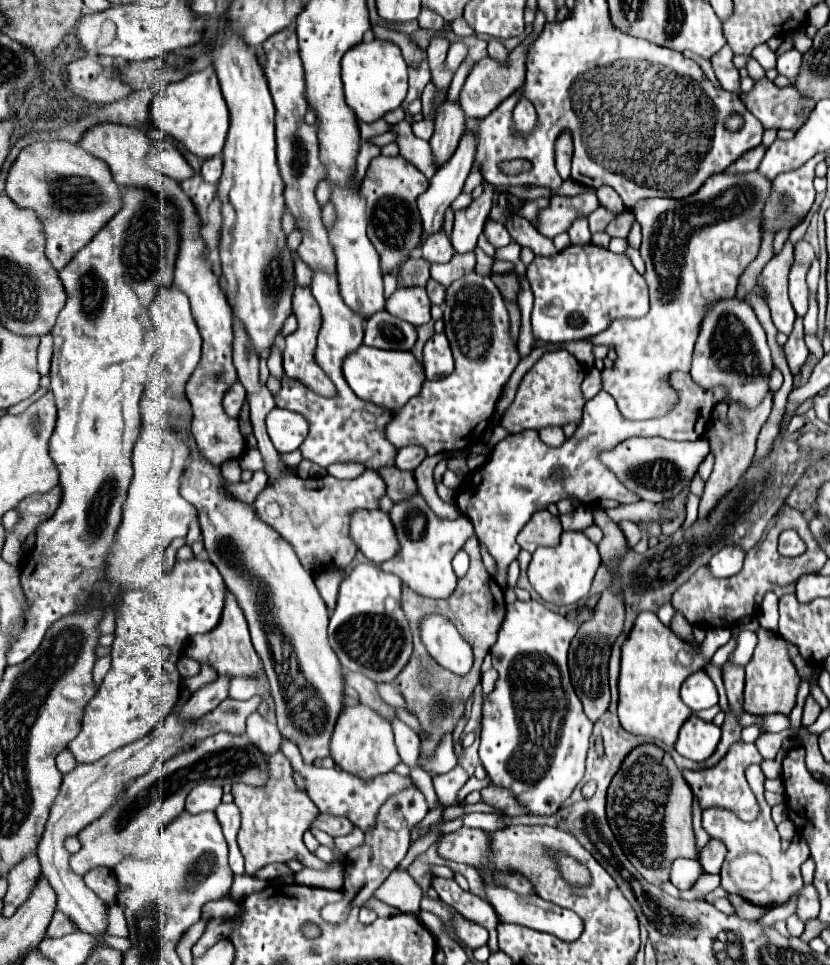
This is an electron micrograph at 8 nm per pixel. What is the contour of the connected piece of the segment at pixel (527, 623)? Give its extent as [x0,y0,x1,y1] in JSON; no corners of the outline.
[479,600,593,816]

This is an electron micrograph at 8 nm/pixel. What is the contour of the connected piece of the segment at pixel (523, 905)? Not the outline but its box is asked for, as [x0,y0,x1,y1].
[483,884,583,940]

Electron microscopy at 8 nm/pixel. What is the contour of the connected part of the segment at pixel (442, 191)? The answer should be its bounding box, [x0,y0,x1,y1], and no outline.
[417,134,475,240]

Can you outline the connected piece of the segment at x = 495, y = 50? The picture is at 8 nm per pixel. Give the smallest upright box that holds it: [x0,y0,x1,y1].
[487,38,509,62]

